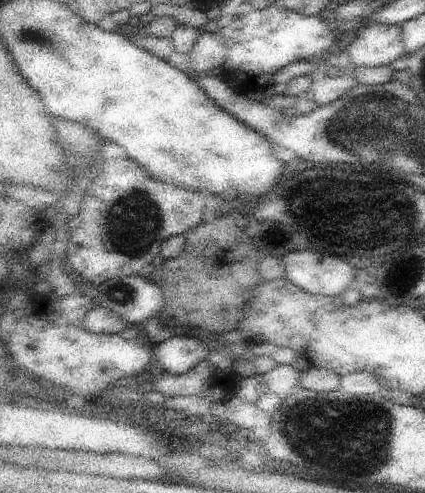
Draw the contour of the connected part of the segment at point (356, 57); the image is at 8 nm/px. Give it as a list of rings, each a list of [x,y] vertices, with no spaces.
[[[370,24],[362,28],[347,52],[355,67],[381,68],[406,55],[400,24]]]

